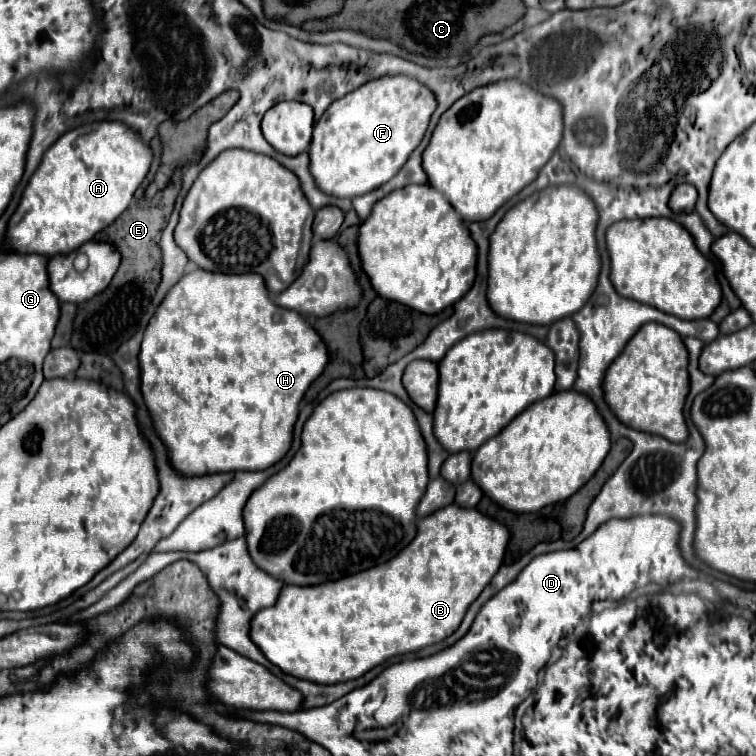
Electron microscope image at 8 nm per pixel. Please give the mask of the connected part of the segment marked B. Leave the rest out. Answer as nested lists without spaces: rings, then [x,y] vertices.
[[[471,478],[459,484],[455,496],[457,504],[453,502],[427,518],[419,518],[415,540],[383,566],[373,566],[371,570],[363,570],[363,574],[353,574],[351,578],[323,586],[283,586],[277,604],[257,612],[251,620],[253,642],[283,672],[309,682],[337,684],[355,680],[393,656],[417,652],[451,636],[459,628],[471,602],[477,600],[499,570],[511,538],[503,524],[471,508],[477,506],[481,496],[483,492]]]

